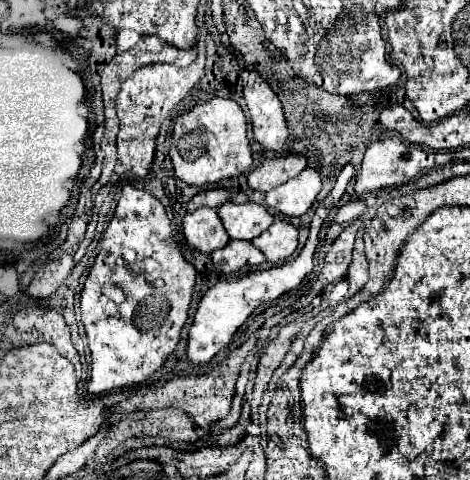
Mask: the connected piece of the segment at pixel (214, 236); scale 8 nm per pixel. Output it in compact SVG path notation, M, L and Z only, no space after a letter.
M200 207L192 213L186 213L182 227L188 243L202 253L212 253L230 241L218 211L212 207Z

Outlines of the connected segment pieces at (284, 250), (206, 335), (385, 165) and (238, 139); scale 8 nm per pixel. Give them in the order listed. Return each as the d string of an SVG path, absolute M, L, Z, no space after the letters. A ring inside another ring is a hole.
M276 219L252 243L266 255L268 261L272 263L286 261L298 247L298 227L284 219Z
M312 219L308 243L304 245L304 249L292 263L284 263L284 265L278 265L278 267L272 267L266 271L254 271L254 273L242 275L238 279L224 279L206 291L206 295L202 297L200 307L194 315L196 323L192 323L192 327L188 331L188 357L192 363L208 363L222 347L226 347L230 343L234 333L240 329L240 325L252 315L252 311L260 303L274 301L282 293L288 293L300 285L300 281L314 267L312 259L314 259L314 249L318 245L318 233L320 233L322 223L324 223L324 219ZM222 307L228 307L228 311L232 309L232 313L222 313Z
M398 137L376 141L364 153L362 171L356 179L356 193L374 191L374 189L382 189L382 187L392 187L396 183L404 183L404 179L414 179L420 171L430 169L432 163L434 163L434 153L432 151L424 151L422 147L408 145Z
M216 97L212 101L196 105L192 111L188 111L176 119L168 155L172 159L174 173L188 185L200 185L200 187L212 185L212 183L218 183L222 179L234 179L234 177L246 173L252 167L252 149L250 149L250 141L246 137L244 111L240 109L240 105L236 101L222 99L222 97Z

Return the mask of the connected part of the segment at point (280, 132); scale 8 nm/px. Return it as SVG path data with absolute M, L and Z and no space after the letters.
M242 71L244 99L252 117L256 141L272 151L282 151L288 139L288 127L282 103L258 71Z

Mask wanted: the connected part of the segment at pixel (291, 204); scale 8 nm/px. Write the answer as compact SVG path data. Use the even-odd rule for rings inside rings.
M304 169L298 177L282 183L280 187L266 193L266 205L286 217L304 215L316 201L322 187L320 171Z

